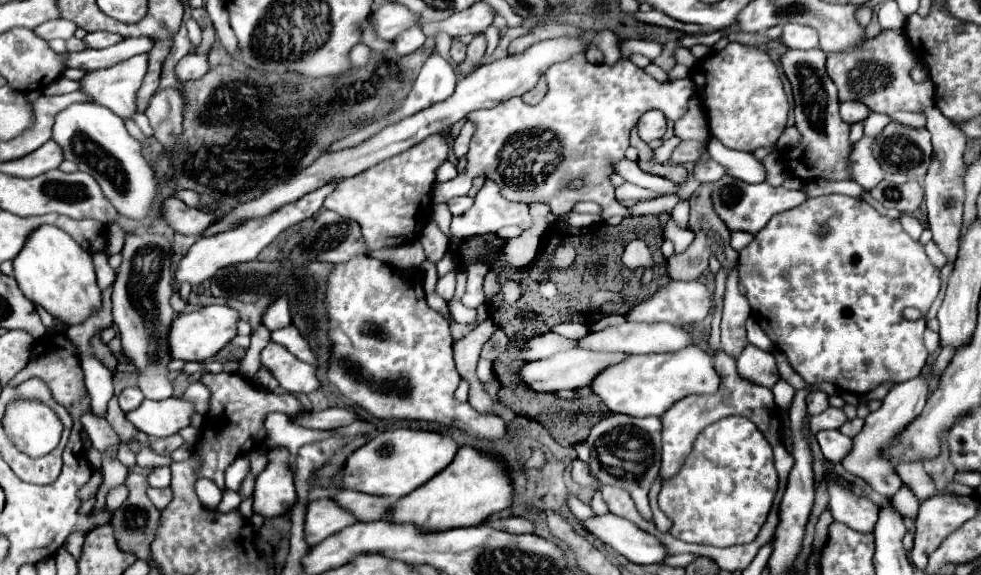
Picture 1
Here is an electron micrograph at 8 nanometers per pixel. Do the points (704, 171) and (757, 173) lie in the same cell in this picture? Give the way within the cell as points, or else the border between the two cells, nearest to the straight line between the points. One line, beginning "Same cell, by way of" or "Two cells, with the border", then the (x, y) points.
Two cells, with the border (710, 157), (713, 158), (713, 160), (716, 160), (718, 163), (721, 163), (723, 166), (725, 166), (726, 175)

